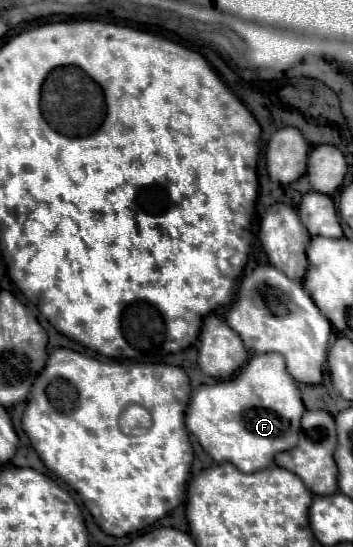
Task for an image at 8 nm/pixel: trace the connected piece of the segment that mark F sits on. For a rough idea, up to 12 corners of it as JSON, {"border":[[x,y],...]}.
{"border":[[284,357],[198,387],[186,429],[242,473],[296,447],[304,411]]}

